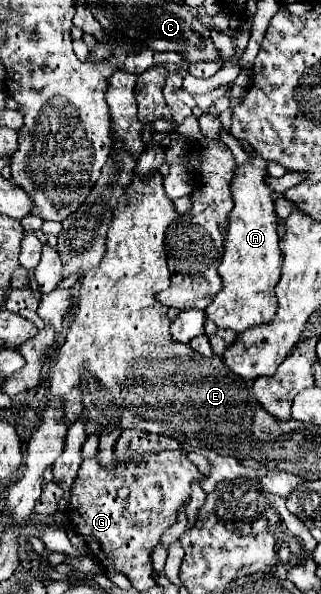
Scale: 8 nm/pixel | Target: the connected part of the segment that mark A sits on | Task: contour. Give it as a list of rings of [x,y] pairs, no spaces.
[[[250,155],[250,161],[234,167],[234,177],[230,183],[232,189],[232,199],[234,199],[234,209],[228,213],[228,225],[222,231],[224,233],[224,257],[218,267],[218,273],[222,277],[222,289],[214,297],[214,301],[206,307],[208,319],[212,319],[220,329],[232,329],[234,333],[242,333],[254,325],[262,325],[266,321],[274,319],[276,313],[276,293],[274,285],[278,283],[280,269],[282,269],[282,253],[278,247],[278,217],[274,213],[274,201],[272,201],[272,191],[266,183],[268,177],[268,161],[262,159],[260,155]]]

